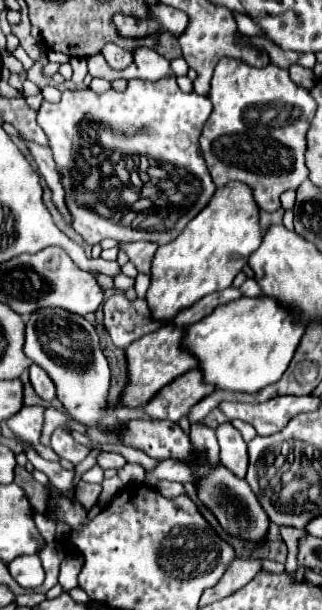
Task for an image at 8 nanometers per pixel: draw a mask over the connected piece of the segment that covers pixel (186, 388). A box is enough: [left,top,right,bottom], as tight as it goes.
[145,369,215,421]

